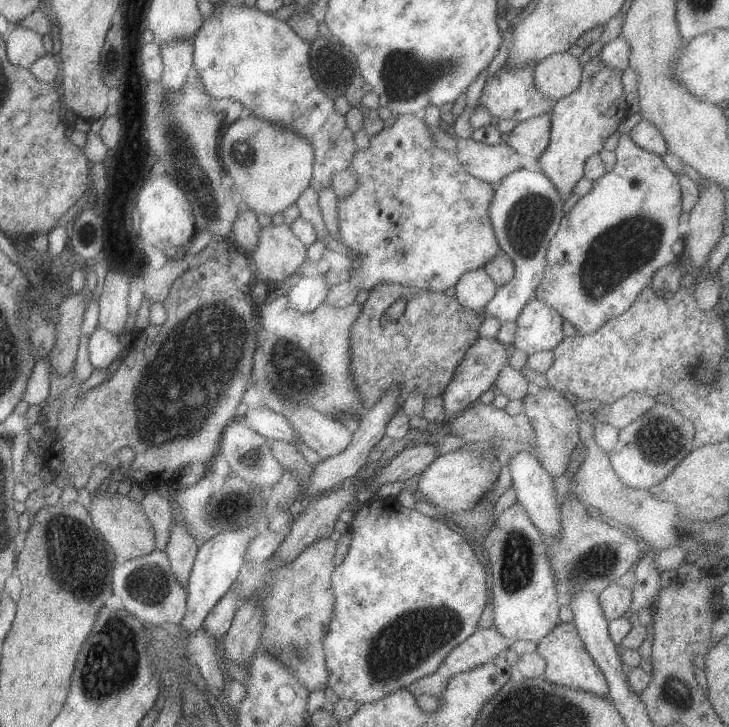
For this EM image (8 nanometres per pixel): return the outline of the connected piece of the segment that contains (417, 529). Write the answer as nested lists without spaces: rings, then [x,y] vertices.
[[[377,497],[375,500],[366,501],[359,509],[348,525],[348,533],[352,539],[348,554],[342,562],[337,563],[332,573],[332,588],[335,592],[336,608],[334,608],[332,620],[326,626],[324,660],[326,660],[326,670],[328,670],[327,686],[332,688],[340,699],[354,700],[354,702],[360,702],[363,705],[404,689],[423,676],[436,673],[448,653],[452,652],[453,648],[464,642],[479,628],[478,621],[488,602],[490,579],[484,566],[474,554],[472,546],[468,544],[466,535],[458,532],[458,530],[452,530],[443,521],[428,517],[416,509],[404,507],[397,497]]]

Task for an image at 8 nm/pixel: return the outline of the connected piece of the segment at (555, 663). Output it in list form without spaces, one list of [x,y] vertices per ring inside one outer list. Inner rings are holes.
[[[559,622],[552,632],[537,643],[540,658],[546,660],[543,678],[554,684],[560,684],[560,686],[578,688],[592,692],[596,696],[602,696],[602,698],[609,698],[608,682],[604,678],[604,672],[598,668],[598,664],[592,660],[592,656],[584,648],[582,638],[573,622]]]

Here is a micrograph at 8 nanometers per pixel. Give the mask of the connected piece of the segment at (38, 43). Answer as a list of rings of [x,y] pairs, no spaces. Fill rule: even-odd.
[[[12,27],[5,36],[5,46],[7,59],[26,69],[47,53],[43,36],[28,28]]]

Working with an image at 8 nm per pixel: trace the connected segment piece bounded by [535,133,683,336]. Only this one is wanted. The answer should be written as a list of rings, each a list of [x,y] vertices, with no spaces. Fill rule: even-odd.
[[[622,133],[620,135],[615,154],[617,161],[614,168],[602,176],[600,180],[593,182],[591,191],[583,197],[580,197],[578,202],[576,202],[576,205],[562,217],[558,232],[550,241],[550,246],[548,247],[542,282],[538,284],[538,288],[536,288],[535,292],[535,296],[538,299],[543,300],[548,306],[557,310],[558,314],[560,314],[564,320],[568,320],[580,336],[584,336],[585,334],[596,334],[596,332],[602,328],[602,324],[606,324],[610,318],[624,314],[624,312],[632,306],[632,302],[638,298],[640,292],[646,290],[646,288],[650,286],[655,272],[659,268],[662,268],[662,266],[672,264],[679,256],[673,249],[674,242],[681,237],[678,231],[678,220],[680,220],[680,216],[683,213],[683,198],[677,174],[668,169],[668,166],[664,160],[662,160],[663,158],[661,155],[640,148],[640,146],[632,140],[629,133]]]

